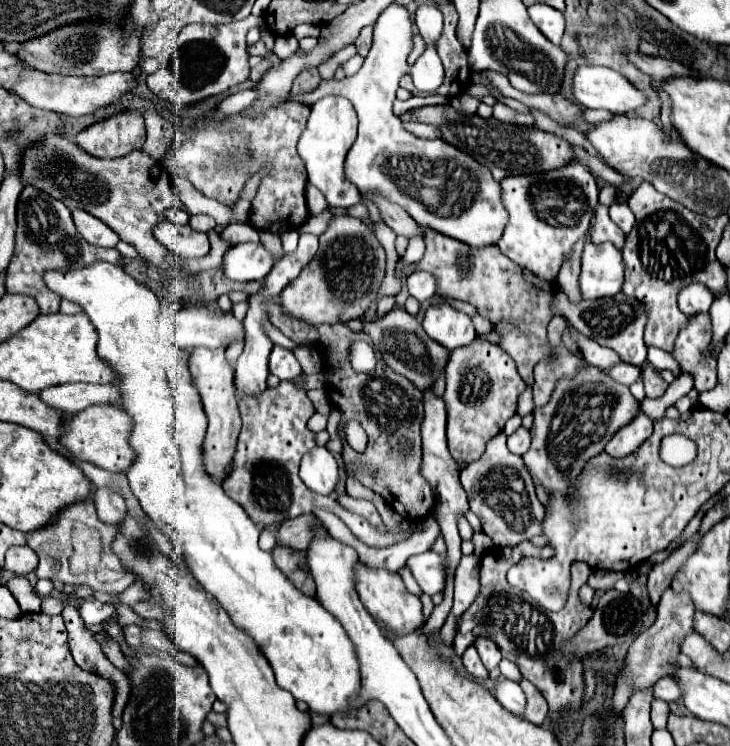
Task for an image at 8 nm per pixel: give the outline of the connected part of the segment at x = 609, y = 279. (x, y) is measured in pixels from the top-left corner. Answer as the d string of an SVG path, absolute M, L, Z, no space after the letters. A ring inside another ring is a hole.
M586 243L582 253L580 295L582 299L612 297L624 283L622 253L612 243Z

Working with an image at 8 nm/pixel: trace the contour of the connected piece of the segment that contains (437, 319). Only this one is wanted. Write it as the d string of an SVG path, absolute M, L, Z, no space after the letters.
M448 303L428 307L422 325L428 337L438 341L448 351L468 345L476 337L472 319L468 319L466 313L454 309Z

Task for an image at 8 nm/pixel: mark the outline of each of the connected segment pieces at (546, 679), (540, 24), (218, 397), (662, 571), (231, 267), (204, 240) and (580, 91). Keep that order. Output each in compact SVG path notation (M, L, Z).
M524 541L516 547L492 547L490 553L486 553L480 561L480 595L476 601L466 609L466 613L458 619L456 637L454 637L454 649L456 655L462 655L476 637L490 637L496 641L496 645L502 651L502 657L510 659L518 665L524 679L534 683L544 699L550 705L550 717L562 717L562 713L574 713L576 707L582 705L582 661L580 659L566 659L562 645L576 637L576 633L590 621L592 611L590 607L582 605L578 599L578 589L586 583L592 569L580 561L572 563L572 587L568 593L566 605L552 613L544 607L538 607L536 603L524 603L520 597L516 597L506 581L506 571L518 563L522 557L532 555L540 559L550 559L554 551L550 547L534 547L530 541Z
M532 5L528 7L528 15L534 21L534 25L540 29L540 33L548 37L548 41L560 45L564 33L564 15L558 9L550 5Z
M196 347L190 355L190 367L196 381L196 387L202 397L202 405L208 417L208 431L204 437L204 463L206 471L220 479L224 477L224 467L232 461L236 451L236 439L242 427L240 411L238 411L238 389L234 385L234 367L226 361L226 347L220 349L204 349Z
M686 541L678 549L674 549L668 559L654 565L654 569L648 575L648 595L650 595L652 605L658 603L662 591L670 585L672 577L680 569L680 565L684 565L684 559L688 559L696 549L698 549L696 541Z
M238 243L222 261L222 271L232 281L262 281L274 265L274 257L262 243Z
M162 221L154 229L154 237L170 249L172 255L180 259L188 257L204 257L210 251L210 241L208 235L202 231L194 231L192 227L180 227L172 221Z
M580 65L572 79L572 95L578 105L588 109L606 109L610 113L628 113L640 107L646 97L620 73L600 65Z

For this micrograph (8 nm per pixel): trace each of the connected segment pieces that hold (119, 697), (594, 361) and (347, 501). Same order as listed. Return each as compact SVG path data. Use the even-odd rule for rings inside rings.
M66 605L62 611L66 629L68 629L68 643L70 643L70 651L72 657L76 659L76 663L86 669L86 671L94 671L106 679L110 679L116 687L116 697L114 697L114 707L112 707L112 715L120 717L120 713L124 711L124 705L128 703L128 693L132 691L132 685L128 685L128 675L124 675L122 671L118 671L108 657L104 655L102 647L98 645L98 641L94 639L94 633L86 627L86 623L80 617L78 607L74 605Z
M570 327L570 329L572 329L572 339L576 341L576 345L580 347L584 359L590 365L594 365L594 367L610 367L610 365L614 365L614 363L620 361L620 357L616 357L616 353L612 349L600 347L590 337L584 337L582 333L578 333L574 327Z
M342 497L342 503L346 505L346 507L350 507L352 511L356 511L356 513L360 513L360 515L364 515L372 525L378 525L378 527L382 527L384 523L382 523L382 519L380 519L380 513L378 513L378 509L374 507L374 503L370 503L370 501L366 501L366 499L352 499L352 497Z

